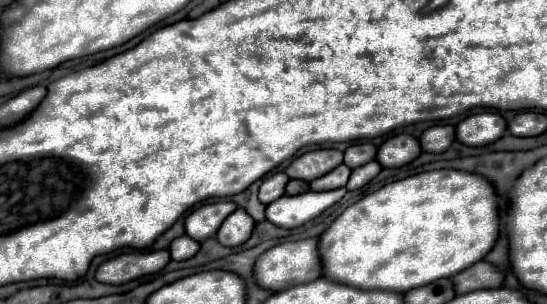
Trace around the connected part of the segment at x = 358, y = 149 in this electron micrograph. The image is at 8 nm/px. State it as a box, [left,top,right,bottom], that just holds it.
[345,142,377,168]

